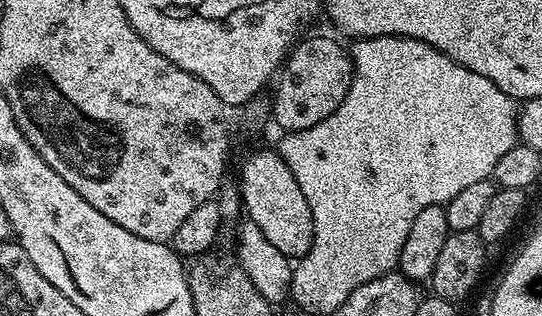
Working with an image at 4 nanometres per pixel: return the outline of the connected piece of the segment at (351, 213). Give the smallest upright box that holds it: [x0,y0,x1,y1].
[276,37,519,295]

